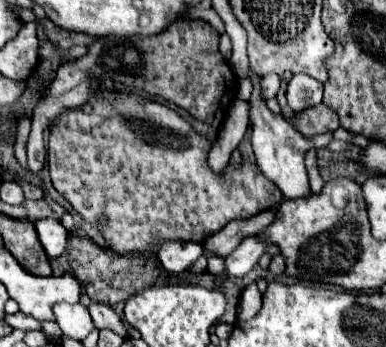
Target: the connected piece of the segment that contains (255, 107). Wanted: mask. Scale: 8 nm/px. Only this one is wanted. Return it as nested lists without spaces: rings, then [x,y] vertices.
[[[250,72],[250,80],[254,84],[254,92],[250,98],[250,116],[254,122],[252,128],[252,148],[254,148],[254,156],[256,156],[256,166],[262,170],[262,174],[274,182],[280,192],[284,194],[284,198],[288,200],[296,200],[296,198],[308,198],[310,196],[310,186],[308,186],[308,174],[304,168],[304,154],[310,148],[326,148],[328,142],[332,140],[332,134],[320,134],[314,136],[310,140],[306,140],[302,134],[298,134],[298,130],[294,130],[290,126],[290,122],[282,116],[274,116],[268,108],[266,102],[260,98],[260,78]]]

